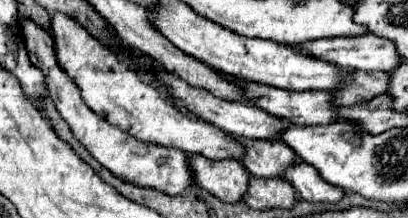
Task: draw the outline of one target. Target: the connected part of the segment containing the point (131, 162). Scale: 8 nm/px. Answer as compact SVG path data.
M21 19L21 35L23 35L23 41L27 45L29 59L33 61L33 65L37 65L45 73L49 97L53 99L57 111L67 121L73 135L83 143L83 147L103 167L107 167L113 175L121 177L123 181L135 183L139 187L155 187L155 189L161 189L163 193L169 193L169 195L179 195L193 183L193 171L191 171L191 165L189 165L189 155L185 155L183 151L177 151L177 149L165 149L165 147L159 147L159 145L153 145L153 143L143 143L143 141L135 139L133 135L129 135L127 131L107 123L103 117L95 115L83 103L79 87L73 85L75 81L57 63L57 53L55 53L53 39L51 39L49 33L45 33L39 25L33 25L33 21Z

